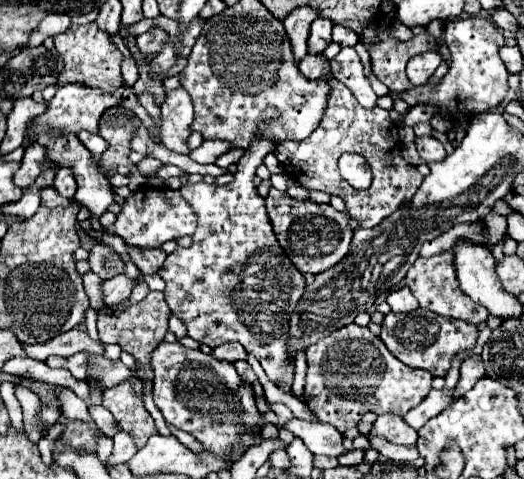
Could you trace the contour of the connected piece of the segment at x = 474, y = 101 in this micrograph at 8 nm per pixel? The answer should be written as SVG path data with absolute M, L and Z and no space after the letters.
M480 16L460 18L456 22L448 22L444 28L444 42L450 50L452 64L448 74L436 84L412 86L404 92L388 92L392 100L404 100L410 106L426 104L434 106L436 114L450 120L456 126L466 126L472 116L494 110L504 96L508 94L508 70L498 56L500 46L504 46L504 34L490 20Z

